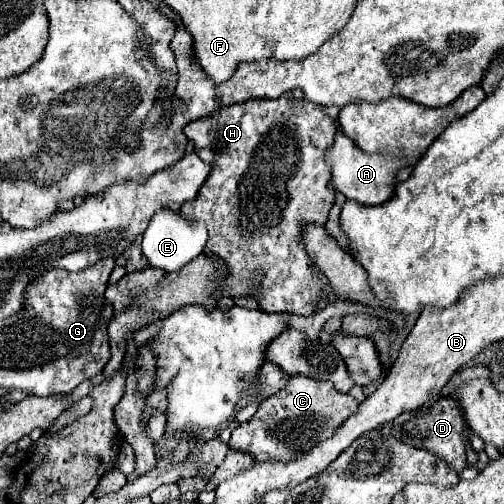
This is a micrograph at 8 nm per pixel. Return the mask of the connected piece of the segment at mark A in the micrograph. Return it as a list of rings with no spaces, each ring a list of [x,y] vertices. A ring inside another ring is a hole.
[[[335,122],[337,126],[337,132],[335,132],[335,142],[333,146],[325,152],[327,156],[327,164],[331,166],[331,186],[345,194],[347,200],[355,200],[363,206],[377,206],[377,204],[383,204],[387,202],[391,196],[393,196],[393,190],[397,186],[397,180],[395,180],[395,172],[403,166],[407,166],[405,158],[401,160],[399,154],[365,154],[361,152],[351,140],[349,136],[345,136],[339,128],[339,124]]]

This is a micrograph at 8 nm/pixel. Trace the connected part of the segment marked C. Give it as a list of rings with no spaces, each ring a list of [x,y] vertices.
[[[291,376],[283,390],[259,404],[249,422],[239,424],[239,428],[231,434],[229,448],[251,454],[255,462],[287,462],[309,452],[315,444],[331,438],[339,424],[357,412],[357,406],[359,402],[353,396],[339,392],[331,382],[313,380],[307,376]]]

